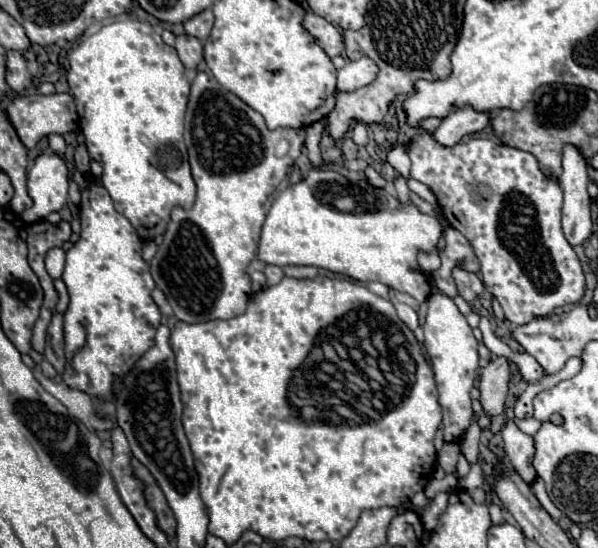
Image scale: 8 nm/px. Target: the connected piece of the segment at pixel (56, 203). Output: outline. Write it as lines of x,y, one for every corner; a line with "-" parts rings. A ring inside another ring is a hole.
43,152
35,158
33,168
29,170
27,190
33,198
33,206
21,214
21,218
31,224
47,218
49,212
61,210
67,202
69,172
65,158
55,152

